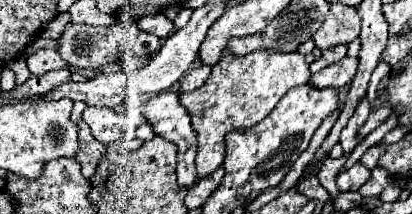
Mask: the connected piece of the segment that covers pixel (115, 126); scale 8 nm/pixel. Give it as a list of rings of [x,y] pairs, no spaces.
[[[89,106],[83,112],[83,120],[89,124],[95,140],[101,144],[111,144],[125,138],[125,118],[111,108]]]

